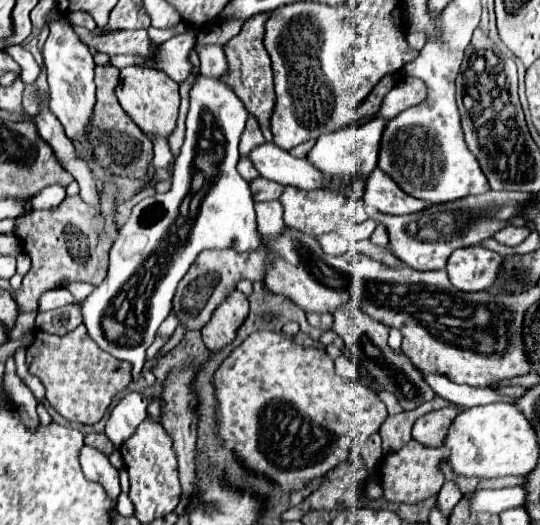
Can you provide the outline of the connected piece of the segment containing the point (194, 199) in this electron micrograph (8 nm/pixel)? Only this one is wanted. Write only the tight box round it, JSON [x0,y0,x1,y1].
[81,78,263,381]

